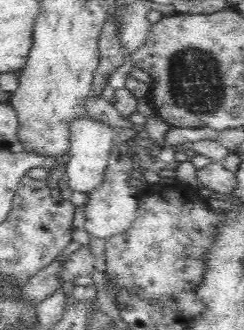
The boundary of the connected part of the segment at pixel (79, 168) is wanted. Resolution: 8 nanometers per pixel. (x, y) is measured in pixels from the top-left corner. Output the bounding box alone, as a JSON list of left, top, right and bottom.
[65,113,120,194]

